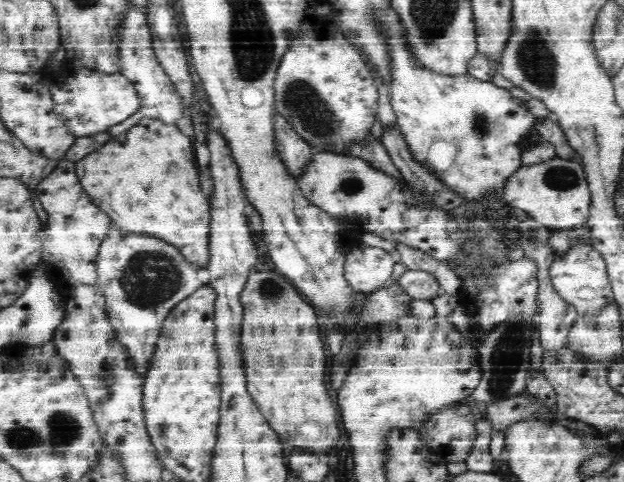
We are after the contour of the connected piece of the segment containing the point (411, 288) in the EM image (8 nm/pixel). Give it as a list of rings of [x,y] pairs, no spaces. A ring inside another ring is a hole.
[[[407,269],[399,277],[399,282],[414,300],[431,300],[446,294],[441,288],[439,279],[423,269]]]

